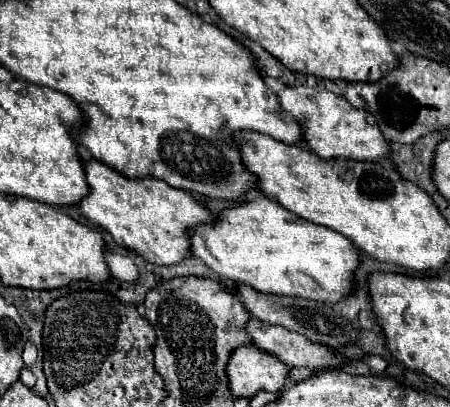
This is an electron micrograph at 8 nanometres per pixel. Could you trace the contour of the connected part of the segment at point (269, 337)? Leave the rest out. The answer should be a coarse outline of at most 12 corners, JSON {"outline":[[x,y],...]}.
{"outline":[[260,320],[246,332],[252,344],[288,366],[334,368],[326,346]]}

